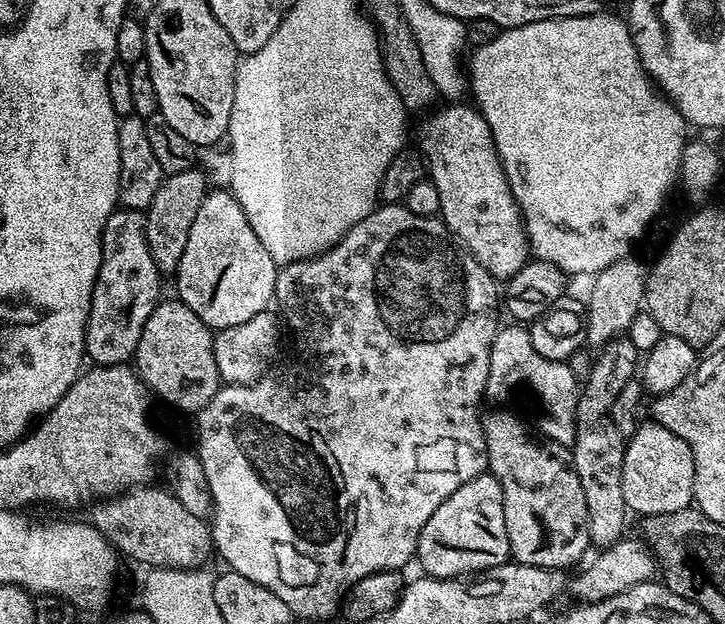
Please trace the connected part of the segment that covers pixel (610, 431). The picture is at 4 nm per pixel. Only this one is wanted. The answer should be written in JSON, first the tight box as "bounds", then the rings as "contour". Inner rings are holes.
{"bounds":[571,338,638,550],"contour":[[[626,338],[611,340],[599,349],[592,373],[576,401],[576,442],[571,445],[572,465],[576,468],[578,482],[582,482],[582,494],[586,494],[588,529],[592,544],[603,550],[617,544],[625,535],[624,523],[630,519],[626,498],[622,492],[622,468],[626,437],[620,433],[612,417],[614,402],[622,394],[622,386],[633,383],[638,372],[636,347]]]}

